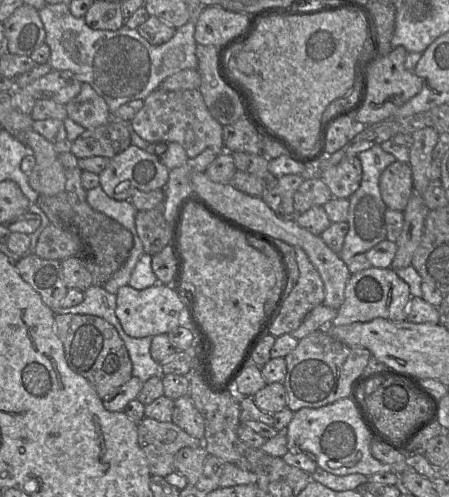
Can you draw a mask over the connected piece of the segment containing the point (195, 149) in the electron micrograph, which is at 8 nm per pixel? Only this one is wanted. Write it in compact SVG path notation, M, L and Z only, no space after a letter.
M158 88L154 90L143 100L142 108L129 124L134 132L146 142L177 143L183 147L189 158L198 156L206 149L212 149L217 155L226 151L223 143L223 126L211 116L198 89L166 91Z

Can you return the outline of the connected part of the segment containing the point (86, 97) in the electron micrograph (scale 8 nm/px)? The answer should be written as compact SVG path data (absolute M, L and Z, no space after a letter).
M87 83L81 84L79 94L65 108L67 118L85 129L93 129L111 119L105 100Z

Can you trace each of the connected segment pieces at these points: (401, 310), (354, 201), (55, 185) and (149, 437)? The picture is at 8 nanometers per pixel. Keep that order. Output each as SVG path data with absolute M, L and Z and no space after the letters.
M370 267L350 276L344 291L344 301L331 325L365 323L376 318L395 322L406 321L411 298L409 285L393 269Z
M374 145L357 155L362 166L362 179L358 189L348 198L349 209L346 223L348 232L345 236L343 247L339 253L340 258L347 265L357 254L365 254L378 243L386 240L386 226L384 215L387 209L381 198L379 179L386 167L394 163L396 158L381 149L380 145Z
M30 130L25 133L24 145L35 157L35 166L28 174L31 188L39 195L47 196L65 191L66 177L54 144Z
M144 417L137 424L138 444L148 462L151 476L166 477L174 472L174 456L182 448L203 447L203 441L172 422Z

